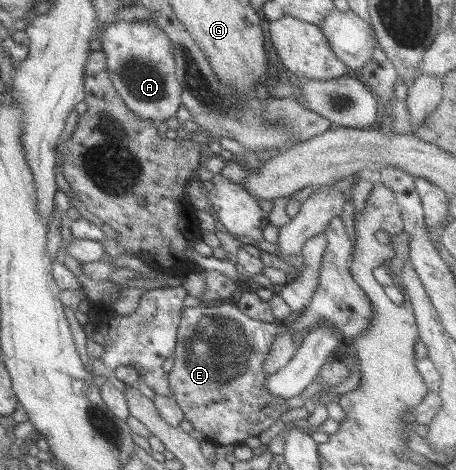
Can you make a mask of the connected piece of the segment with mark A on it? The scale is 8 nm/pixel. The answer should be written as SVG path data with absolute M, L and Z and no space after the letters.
M115 20L103 27L100 41L109 82L125 107L141 119L156 124L174 116L181 104L181 93L174 77L174 60L167 34L149 20L130 23Z

